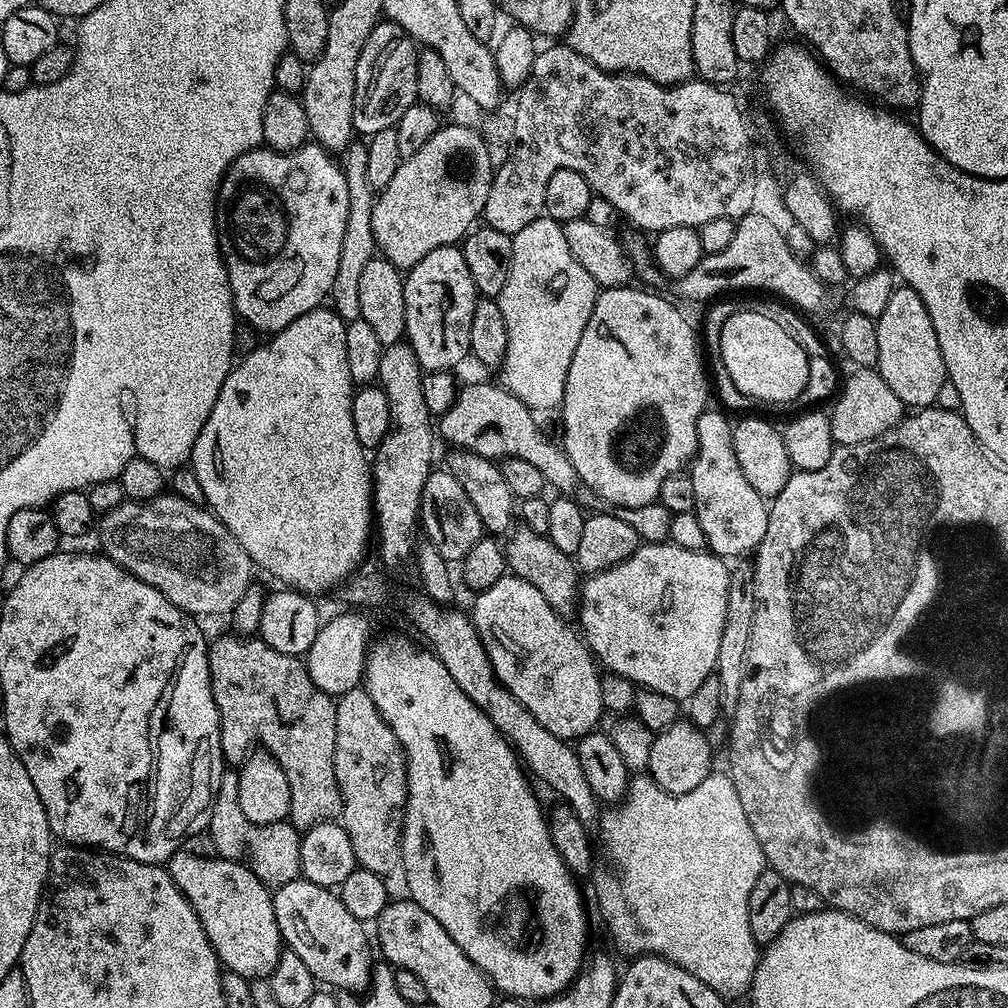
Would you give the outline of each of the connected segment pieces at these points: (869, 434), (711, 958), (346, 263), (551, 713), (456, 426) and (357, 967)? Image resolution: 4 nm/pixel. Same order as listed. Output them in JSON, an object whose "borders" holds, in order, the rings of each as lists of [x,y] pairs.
{"borders":[[[[853,367],[851,371],[845,380],[843,377],[835,397],[836,405],[830,408],[830,430],[837,445],[854,446],[858,442],[878,438],[878,434],[886,434],[886,430],[900,423],[906,415],[906,406],[898,394],[886,386],[876,368]]],[[[713,771],[712,775],[702,778],[699,786],[694,786],[687,794],[672,796],[662,786],[658,786],[647,774],[636,774],[628,781],[628,791],[623,800],[603,813],[599,817],[600,840],[604,843],[604,848],[608,851],[608,856],[612,859],[612,864],[616,867],[616,872],[597,871],[594,876],[596,880],[596,898],[600,902],[600,916],[604,919],[604,924],[608,927],[608,932],[612,935],[612,940],[616,943],[616,948],[627,958],[637,956],[661,956],[694,974],[698,982],[710,986],[723,1000],[735,1002],[739,996],[749,995],[756,961],[758,959],[758,945],[754,934],[750,930],[750,890],[754,890],[754,882],[766,871],[766,861],[762,854],[762,846],[758,846],[758,838],[754,830],[750,830],[750,822],[746,818],[746,810],[742,810],[742,802],[738,798],[738,790],[734,790],[732,777],[723,771]]],[[[359,140],[352,141],[344,154],[346,160],[342,162],[346,174],[346,186],[349,191],[350,209],[346,220],[346,233],[342,238],[342,253],[339,258],[338,271],[335,274],[334,286],[330,293],[330,304],[345,323],[360,319],[359,309],[359,277],[362,275],[363,267],[375,257],[377,247],[373,236],[373,206],[375,204],[376,192],[366,178],[367,167],[367,145]]],[[[507,575],[498,578],[494,586],[475,593],[476,601],[470,609],[472,624],[477,630],[478,638],[485,647],[486,654],[493,666],[493,674],[500,681],[505,691],[509,692],[550,734],[558,738],[575,742],[587,732],[597,731],[600,716],[605,715],[600,685],[601,669],[584,643],[581,633],[567,624],[565,617],[555,612],[542,598],[539,590],[527,584],[525,580],[509,578]]],[[[499,383],[468,384],[459,389],[456,401],[450,410],[439,417],[438,432],[453,447],[470,451],[488,459],[501,460],[506,457],[522,458],[541,470],[545,481],[562,494],[575,493],[580,483],[573,463],[565,454],[563,447],[556,445],[540,430],[535,413],[521,400],[514,398]]],[[[297,878],[275,889],[272,905],[281,941],[287,945],[290,951],[298,954],[298,958],[302,958],[302,962],[306,962],[306,970],[310,970],[310,974],[321,985],[332,990],[345,988],[348,991],[345,993],[348,994],[360,994],[372,983],[374,967],[372,952],[374,956],[374,948],[370,943],[369,929],[367,932],[364,929],[367,928],[365,921],[354,918],[354,914],[350,914],[350,910],[346,910],[346,906],[342,906],[339,895],[333,889],[323,888],[309,880]]]]}

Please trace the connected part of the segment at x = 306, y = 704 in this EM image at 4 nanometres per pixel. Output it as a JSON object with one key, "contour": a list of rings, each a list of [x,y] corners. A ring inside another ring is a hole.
{"contour":[[[239,634],[231,635],[232,636],[220,636],[216,641],[213,639],[208,650],[208,669],[210,670],[210,678],[212,679],[214,702],[218,706],[222,752],[225,752],[230,759],[236,760],[235,762],[243,762],[244,759],[248,757],[249,752],[257,747],[256,740],[260,740],[259,747],[263,749],[263,751],[270,753],[278,762],[278,766],[282,766],[282,770],[290,782],[290,810],[288,814],[293,827],[297,830],[307,830],[318,826],[322,822],[339,821],[344,815],[344,807],[342,806],[342,794],[338,786],[338,778],[334,774],[334,738],[336,737],[334,714],[336,713],[336,700],[328,696],[322,690],[318,690],[318,686],[314,686],[314,682],[308,673],[307,663],[305,663],[301,657],[278,654],[278,650],[274,650],[265,640],[259,638]]]}

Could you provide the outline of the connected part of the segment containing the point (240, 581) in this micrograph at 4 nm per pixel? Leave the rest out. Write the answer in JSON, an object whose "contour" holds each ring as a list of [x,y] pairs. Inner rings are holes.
{"contour":[[[161,494],[154,497],[153,500],[130,500],[125,499],[124,503],[118,505],[114,510],[103,513],[98,520],[98,528],[100,524],[100,544],[103,555],[109,556],[114,562],[118,562],[118,566],[122,566],[130,574],[134,574],[142,582],[146,582],[150,586],[154,586],[154,590],[158,590],[166,598],[170,598],[170,602],[174,602],[174,606],[178,606],[183,612],[187,612],[193,618],[201,618],[200,616],[224,616],[227,617],[234,610],[234,606],[238,606],[238,600],[246,594],[246,590],[254,583],[254,565],[252,559],[246,554],[246,550],[242,550],[242,546],[238,542],[238,538],[234,538],[234,534],[230,534],[230,530],[226,530],[224,523],[219,518],[213,516],[207,507],[191,504],[186,502],[186,498],[175,494]]]}

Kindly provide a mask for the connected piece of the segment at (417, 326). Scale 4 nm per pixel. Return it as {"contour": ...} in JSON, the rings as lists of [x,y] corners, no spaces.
{"contour":[[[447,244],[438,250],[430,250],[422,262],[407,269],[404,297],[406,343],[414,350],[425,373],[452,372],[464,359],[469,359],[470,328],[478,293],[459,247]]]}

